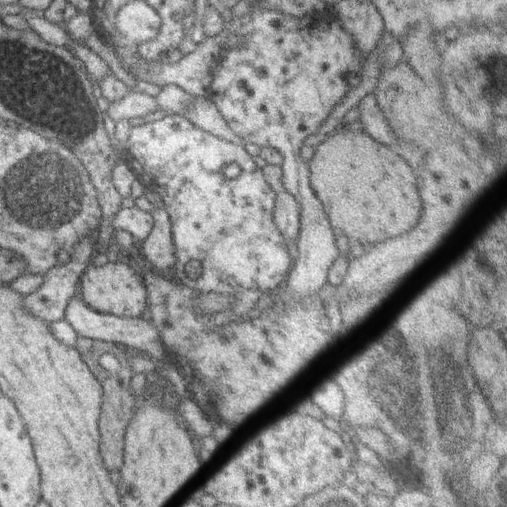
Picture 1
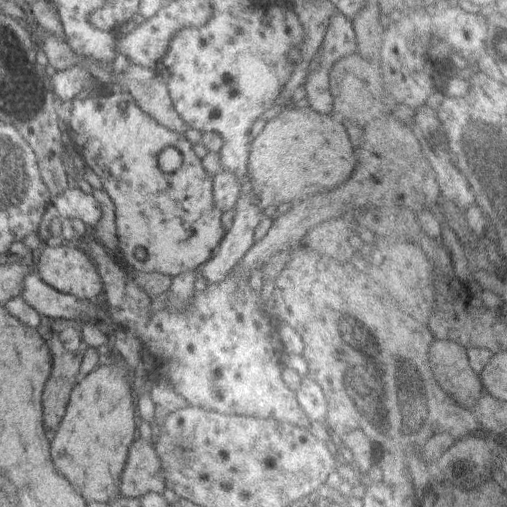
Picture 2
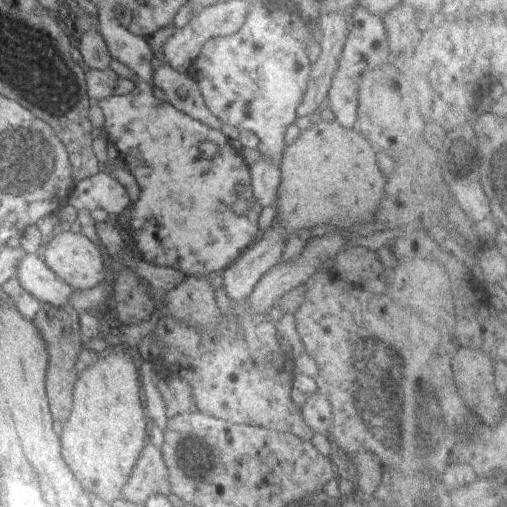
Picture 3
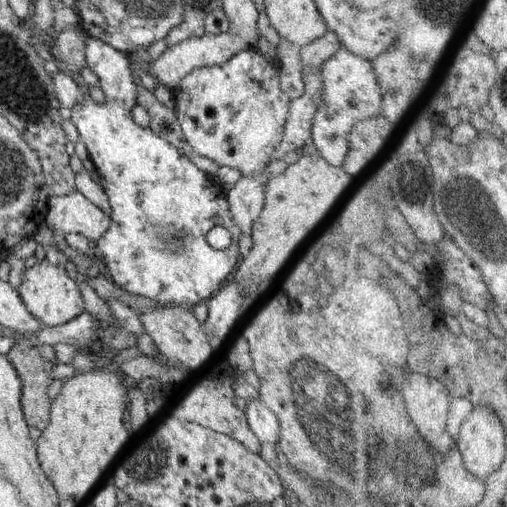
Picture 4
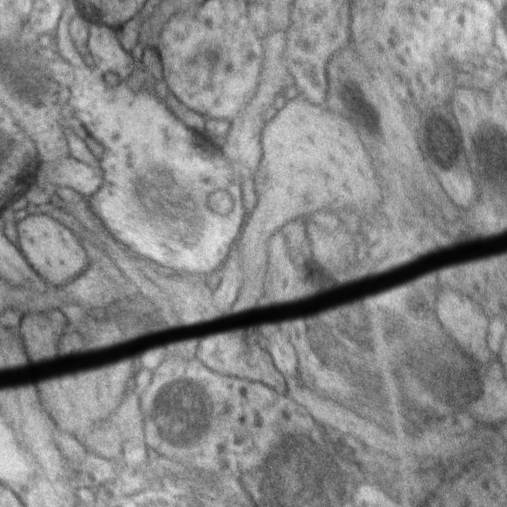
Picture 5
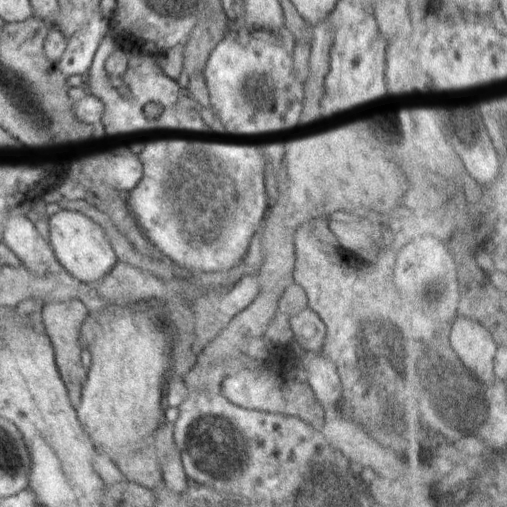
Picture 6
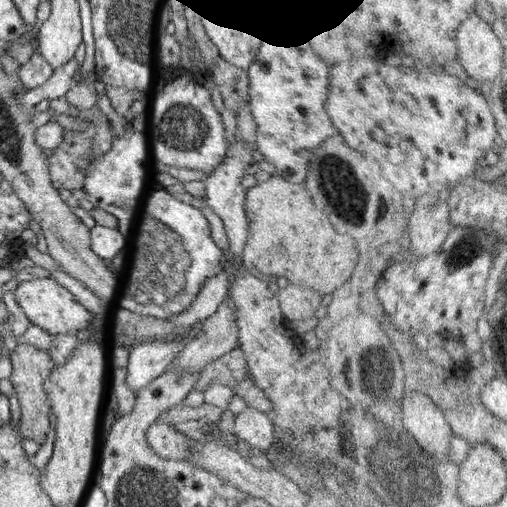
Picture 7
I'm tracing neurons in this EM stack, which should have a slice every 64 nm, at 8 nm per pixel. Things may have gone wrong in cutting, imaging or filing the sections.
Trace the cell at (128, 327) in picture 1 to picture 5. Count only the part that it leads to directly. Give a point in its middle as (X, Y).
(9, 262)

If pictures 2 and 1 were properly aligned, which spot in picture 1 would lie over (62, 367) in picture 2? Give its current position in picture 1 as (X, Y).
(109, 394)

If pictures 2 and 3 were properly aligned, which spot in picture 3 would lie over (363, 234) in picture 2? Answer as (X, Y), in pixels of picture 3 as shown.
(386, 261)

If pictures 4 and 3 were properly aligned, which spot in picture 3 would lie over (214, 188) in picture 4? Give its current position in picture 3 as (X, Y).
(237, 153)

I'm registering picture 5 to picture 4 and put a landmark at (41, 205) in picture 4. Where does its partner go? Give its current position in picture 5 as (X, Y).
(32, 168)

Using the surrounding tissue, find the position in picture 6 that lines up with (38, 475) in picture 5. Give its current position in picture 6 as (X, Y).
(81, 504)

